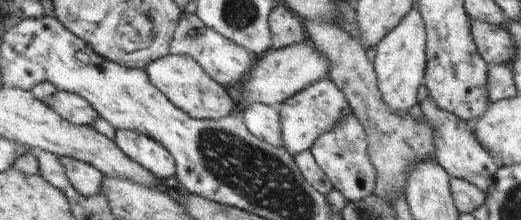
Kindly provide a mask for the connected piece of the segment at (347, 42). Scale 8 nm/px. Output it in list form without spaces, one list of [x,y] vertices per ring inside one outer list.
[[[302,20],[307,39],[329,60],[328,76],[345,95],[351,112],[363,125],[368,138],[367,154],[376,170],[376,185],[373,195],[391,204],[392,199],[405,192],[408,173],[419,161],[430,157],[437,160],[434,145],[434,130],[428,120],[412,117],[409,111],[390,111],[384,103],[378,87],[374,64],[367,59],[365,49],[353,37],[335,23],[318,23]]]

